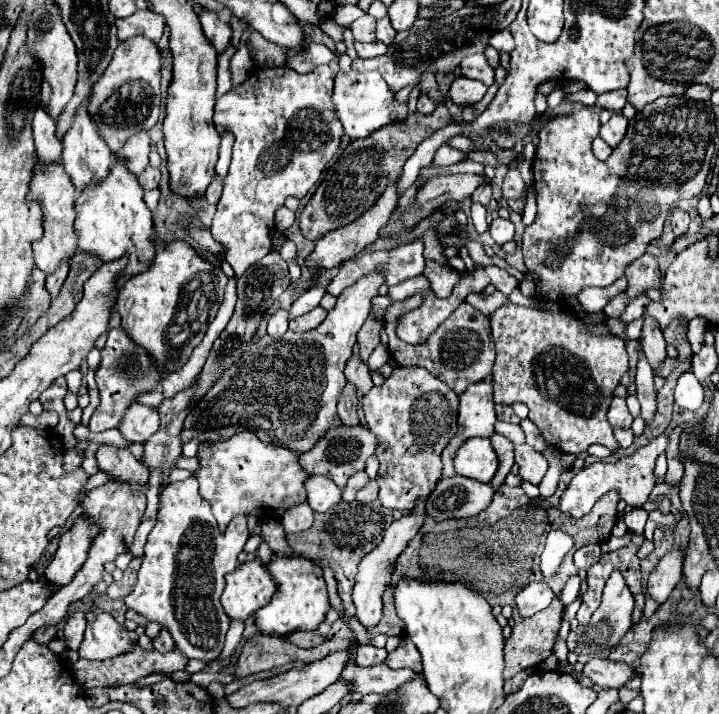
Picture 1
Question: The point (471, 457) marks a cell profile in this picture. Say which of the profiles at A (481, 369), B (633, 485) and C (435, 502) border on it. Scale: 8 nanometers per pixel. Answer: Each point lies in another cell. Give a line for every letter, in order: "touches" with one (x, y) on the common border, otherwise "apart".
A: apart
B: apart
C: touches (472, 479)

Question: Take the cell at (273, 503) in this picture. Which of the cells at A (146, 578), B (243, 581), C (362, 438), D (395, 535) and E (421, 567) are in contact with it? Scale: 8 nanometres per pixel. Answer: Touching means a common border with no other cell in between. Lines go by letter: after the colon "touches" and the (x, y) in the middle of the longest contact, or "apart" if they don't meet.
A: touches (211, 507)
B: apart
C: touches (302, 465)
D: apart
E: apart

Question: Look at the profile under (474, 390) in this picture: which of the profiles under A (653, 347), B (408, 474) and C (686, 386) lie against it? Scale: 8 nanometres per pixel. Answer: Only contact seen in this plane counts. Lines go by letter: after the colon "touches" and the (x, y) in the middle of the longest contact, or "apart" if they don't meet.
A: apart
B: touches (451, 438)
C: apart

